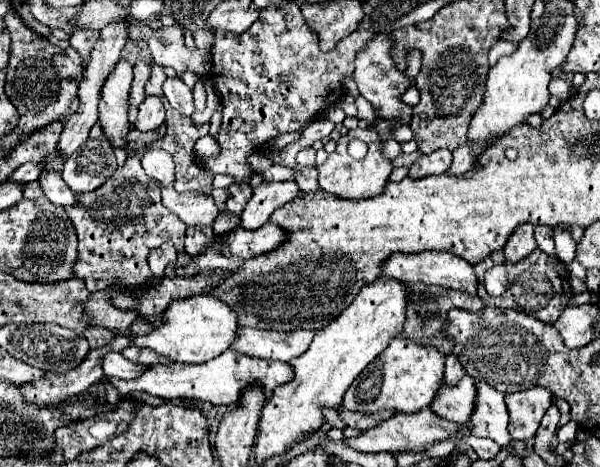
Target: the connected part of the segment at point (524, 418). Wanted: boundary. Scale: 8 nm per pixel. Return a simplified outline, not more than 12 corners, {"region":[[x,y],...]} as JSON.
{"region":[[541,386],[505,394],[509,434],[537,434],[553,392]]}

